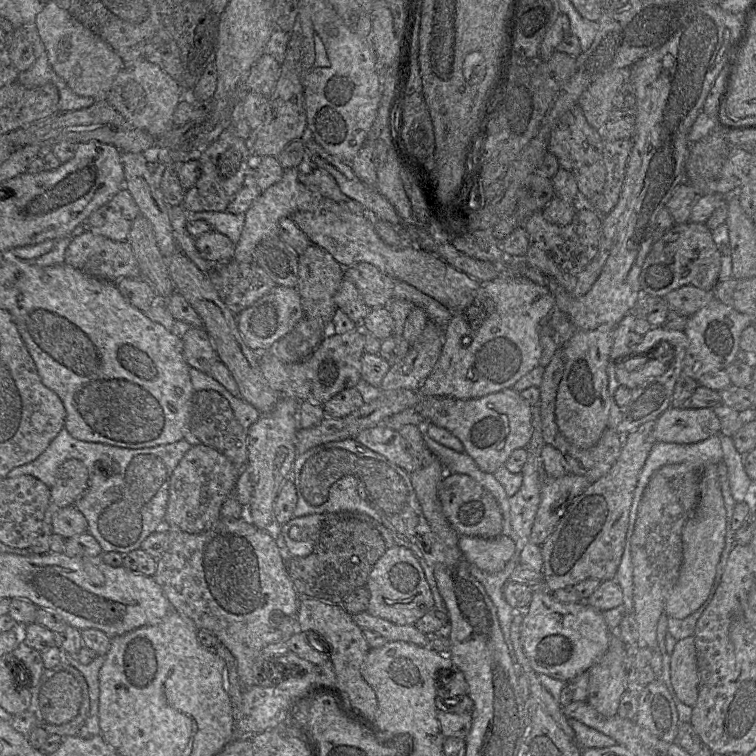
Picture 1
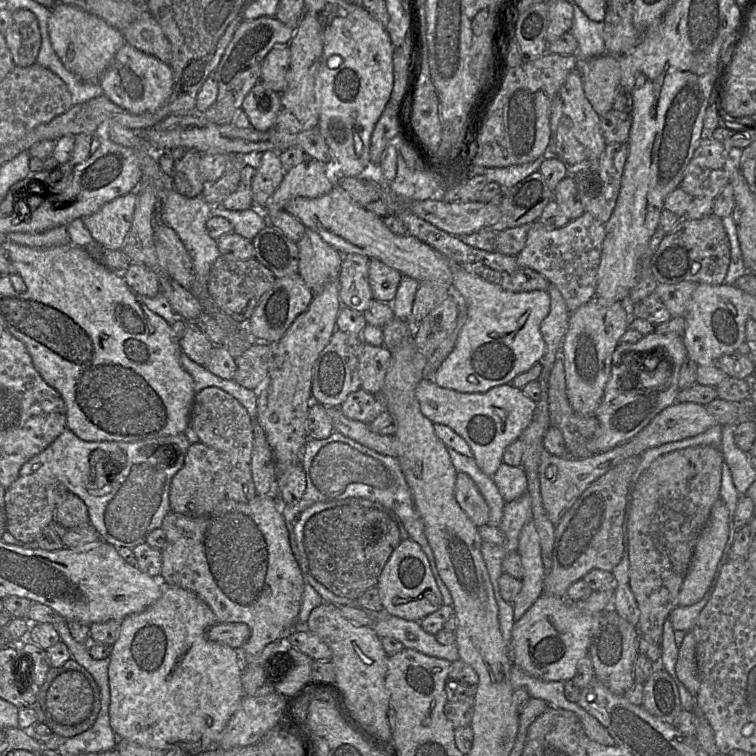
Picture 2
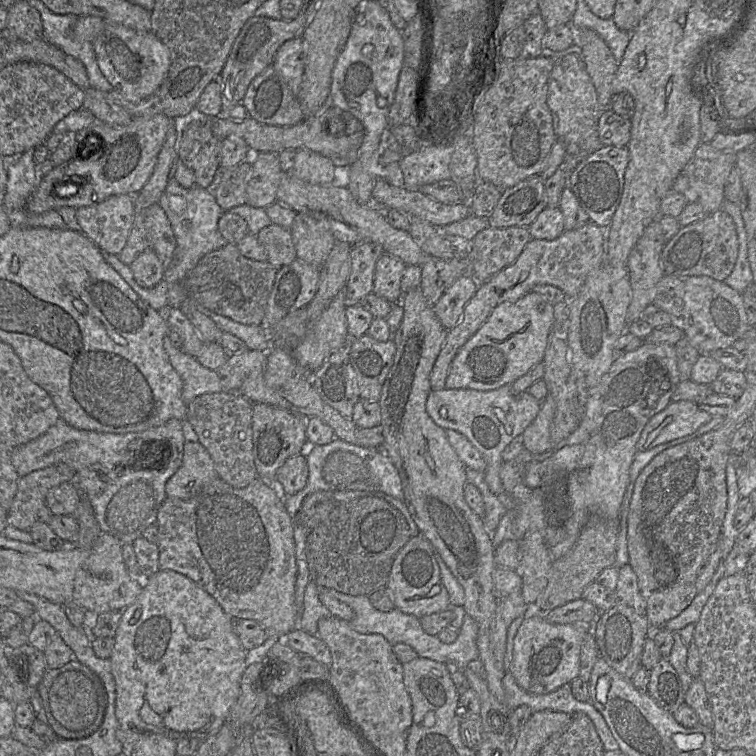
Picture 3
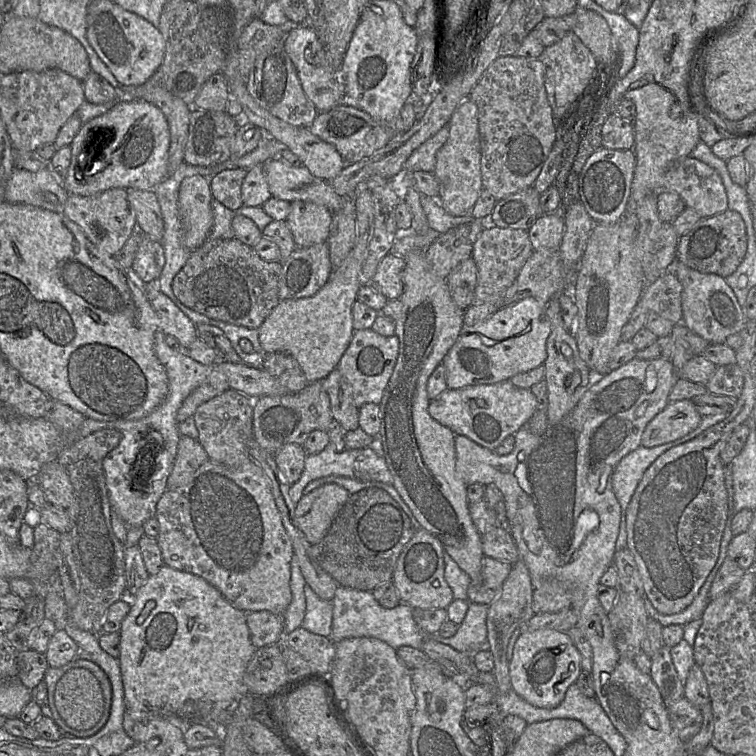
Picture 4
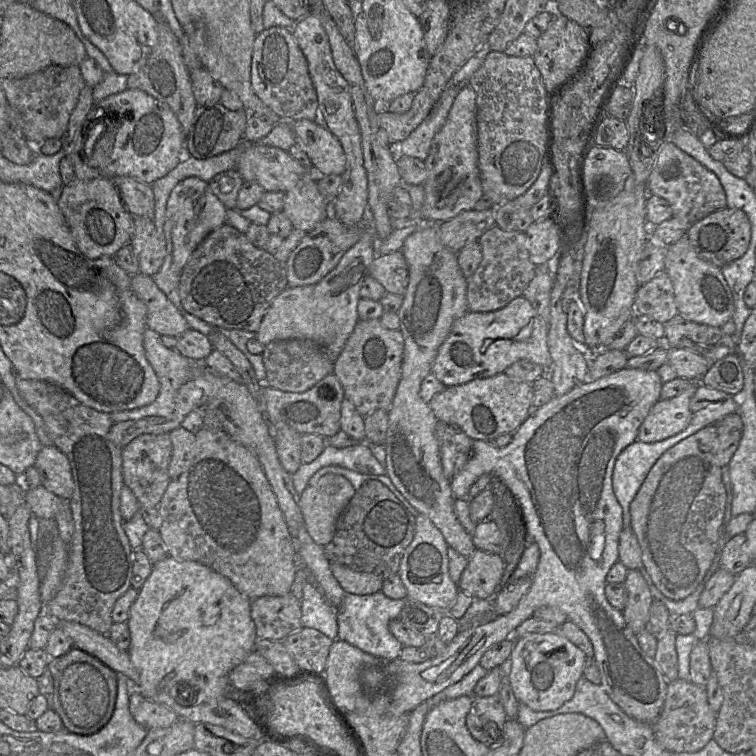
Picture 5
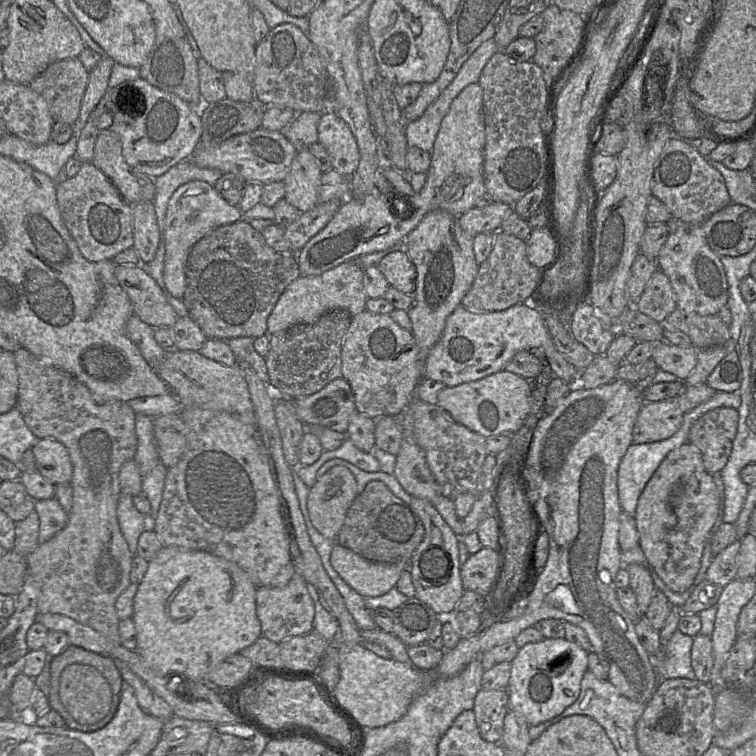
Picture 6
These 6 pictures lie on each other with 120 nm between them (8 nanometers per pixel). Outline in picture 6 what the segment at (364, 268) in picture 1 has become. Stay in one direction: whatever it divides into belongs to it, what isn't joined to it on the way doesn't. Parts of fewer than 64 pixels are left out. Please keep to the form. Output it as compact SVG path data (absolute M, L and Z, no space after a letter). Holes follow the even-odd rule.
M406 252L387 253L377 264L389 286L411 295L416 287L417 272L415 265Z

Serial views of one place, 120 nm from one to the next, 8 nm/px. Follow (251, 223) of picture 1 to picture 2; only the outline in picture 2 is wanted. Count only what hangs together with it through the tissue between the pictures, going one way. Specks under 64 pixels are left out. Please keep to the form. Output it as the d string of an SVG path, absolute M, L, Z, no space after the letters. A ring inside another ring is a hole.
M306 154L302 163L285 173L280 186L268 199L263 215L268 219L296 197L317 198L328 194L336 185L334 171L332 162L324 163Z

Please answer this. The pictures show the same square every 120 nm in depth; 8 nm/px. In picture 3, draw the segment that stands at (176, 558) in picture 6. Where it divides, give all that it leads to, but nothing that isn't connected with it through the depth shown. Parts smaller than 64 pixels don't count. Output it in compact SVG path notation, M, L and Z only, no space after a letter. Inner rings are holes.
M161 569L155 575L144 579L143 589L137 600L122 611L122 618L114 639L115 645L110 661L116 682L116 717L119 729L163 734L175 741L185 738L198 738L205 741L217 734L227 723L240 695L241 678L249 664L250 654L244 649L233 630L233 619L226 614L221 605L208 592L191 579L176 571Z

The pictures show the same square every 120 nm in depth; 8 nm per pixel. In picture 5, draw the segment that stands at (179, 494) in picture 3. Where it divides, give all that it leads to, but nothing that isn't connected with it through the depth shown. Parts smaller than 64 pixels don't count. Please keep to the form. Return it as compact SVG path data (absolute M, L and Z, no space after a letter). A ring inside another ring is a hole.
M180 426L168 434L172 443L168 473L171 480L174 480L190 467L195 457L196 438L194 433Z

